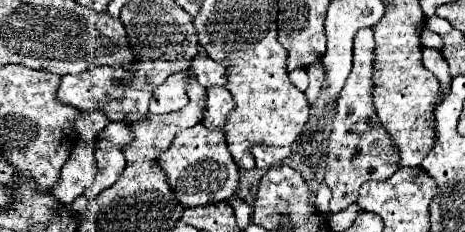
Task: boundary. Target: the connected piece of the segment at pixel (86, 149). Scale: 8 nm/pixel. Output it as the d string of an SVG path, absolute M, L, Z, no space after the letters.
M80 140L61 169L61 177L53 189L55 199L61 203L71 203L79 193L87 189L87 185L91 185L95 173L95 140Z

